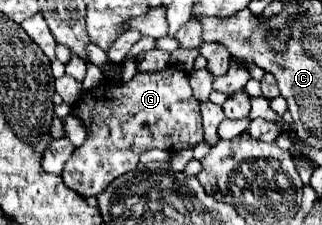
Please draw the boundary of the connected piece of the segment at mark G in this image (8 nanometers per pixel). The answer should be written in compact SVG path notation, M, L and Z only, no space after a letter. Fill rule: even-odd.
M167 67L165 71L157 73L137 73L133 81L119 83L119 85L103 85L101 89L91 89L85 93L79 103L75 105L77 117L87 127L87 139L81 147L75 149L71 159L65 163L63 169L63 181L69 189L83 197L97 197L111 185L113 179L119 175L133 171L139 163L139 157L149 149L163 149L169 153L195 149L203 141L203 125L201 125L201 111L199 101L193 97L193 91L189 87L189 75L181 69Z

